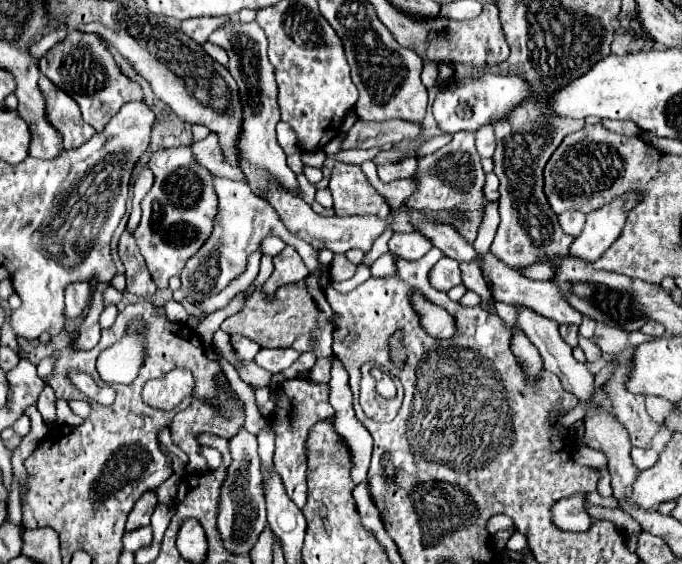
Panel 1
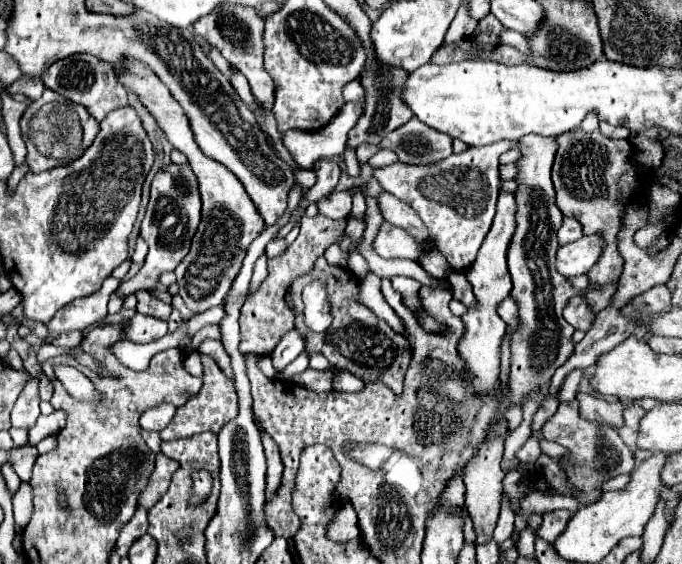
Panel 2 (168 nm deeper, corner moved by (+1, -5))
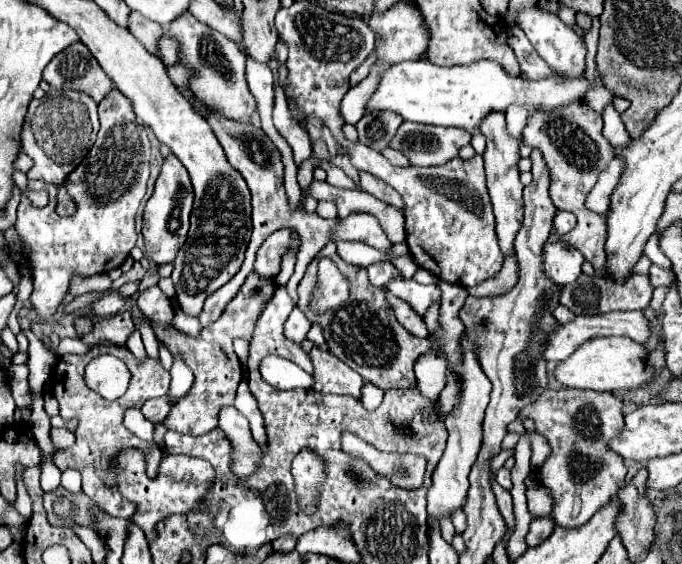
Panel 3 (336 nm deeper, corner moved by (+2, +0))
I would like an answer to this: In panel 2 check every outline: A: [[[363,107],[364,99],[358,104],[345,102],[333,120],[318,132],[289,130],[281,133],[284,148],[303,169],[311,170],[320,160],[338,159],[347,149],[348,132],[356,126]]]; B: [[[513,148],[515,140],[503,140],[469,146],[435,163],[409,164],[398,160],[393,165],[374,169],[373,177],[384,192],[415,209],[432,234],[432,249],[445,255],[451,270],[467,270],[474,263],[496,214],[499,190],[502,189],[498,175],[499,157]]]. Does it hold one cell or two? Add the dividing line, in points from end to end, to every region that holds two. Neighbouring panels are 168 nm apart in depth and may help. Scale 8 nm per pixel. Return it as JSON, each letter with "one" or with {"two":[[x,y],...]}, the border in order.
{"A":"one","B":"one"}

